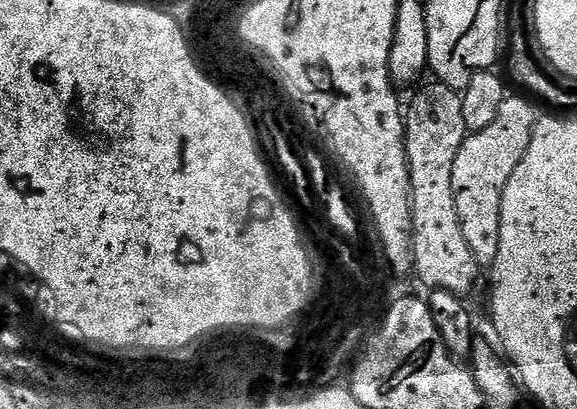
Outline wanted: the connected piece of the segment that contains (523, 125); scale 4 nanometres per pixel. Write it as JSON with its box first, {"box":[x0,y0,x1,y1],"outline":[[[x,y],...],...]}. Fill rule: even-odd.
{"box":[452,94,536,269],"outline":[[[511,94],[500,105],[500,113],[496,113],[496,121],[488,125],[488,129],[480,129],[467,134],[460,145],[460,153],[456,153],[456,161],[452,165],[452,193],[456,197],[456,213],[460,217],[460,229],[464,233],[464,241],[468,241],[468,249],[472,249],[472,257],[476,257],[479,268],[489,269],[496,261],[496,253],[500,253],[500,205],[504,185],[508,185],[508,177],[516,173],[516,165],[520,165],[520,157],[528,153],[528,141],[532,141],[532,133],[536,122],[534,107],[529,98]]]}

